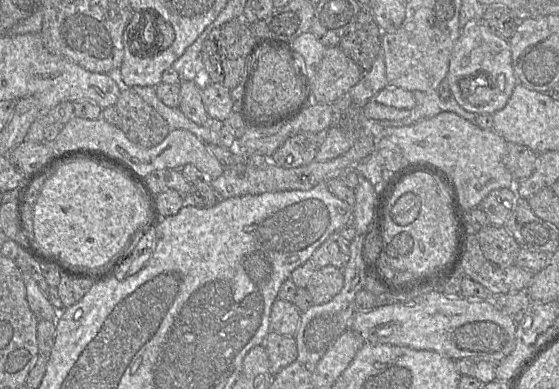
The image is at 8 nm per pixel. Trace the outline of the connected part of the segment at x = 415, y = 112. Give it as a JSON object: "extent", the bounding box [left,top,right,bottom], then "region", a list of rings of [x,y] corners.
{"extent":[380,91,476,127],"region":[[[415,91],[413,92],[416,105],[410,111],[410,115],[401,120],[382,121],[380,126],[402,127],[409,126],[418,121],[434,117],[442,112],[453,112],[465,120],[475,123],[476,115],[465,111],[451,96],[442,100],[438,91]]]}

